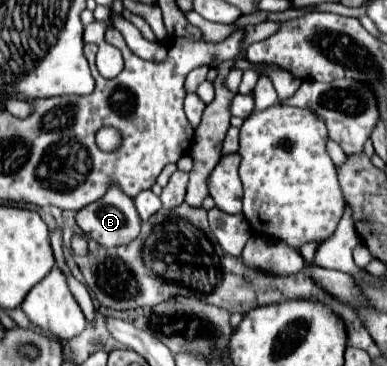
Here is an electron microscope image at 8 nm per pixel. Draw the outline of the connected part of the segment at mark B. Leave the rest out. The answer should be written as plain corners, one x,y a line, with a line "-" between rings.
109,188
109,192
101,200
81,208
75,216
75,222
85,236
93,238
97,244
101,244
105,248
125,246
125,244
133,242
139,236
139,228
141,228
141,220
139,220
139,214
135,210
133,200
117,188

